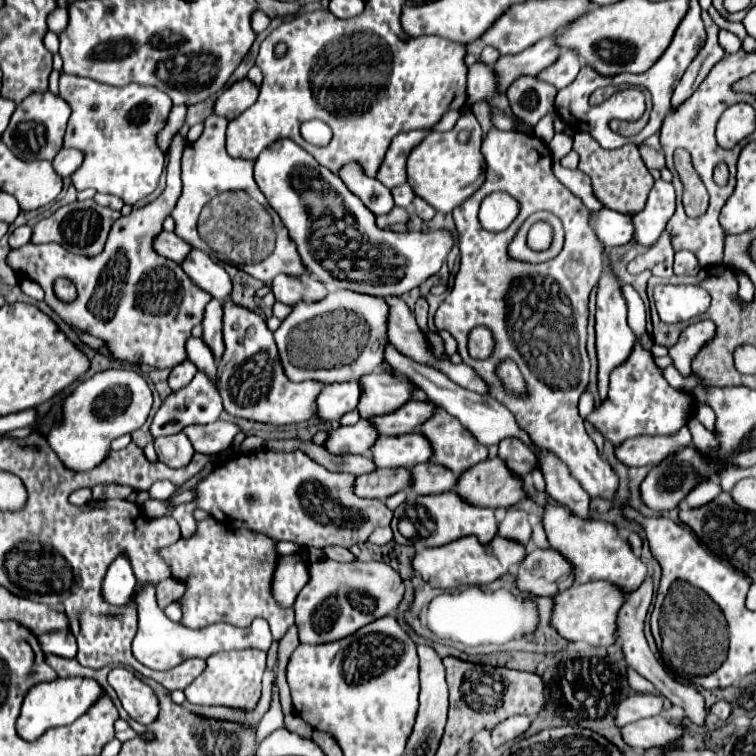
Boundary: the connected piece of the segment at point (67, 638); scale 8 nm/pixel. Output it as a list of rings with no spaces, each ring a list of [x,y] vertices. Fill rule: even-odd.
[[[69,629],[51,631],[47,635],[41,635],[39,643],[45,653],[53,653],[53,655],[59,655],[65,659],[73,659],[77,655],[77,643]]]

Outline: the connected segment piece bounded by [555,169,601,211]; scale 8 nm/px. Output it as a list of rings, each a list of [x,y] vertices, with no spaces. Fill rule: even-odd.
[[[563,169],[563,173],[555,173],[555,177],[567,189],[571,189],[571,193],[575,193],[589,211],[593,211],[595,207],[601,207],[601,201],[595,197],[595,193],[591,189],[591,181],[579,169]]]

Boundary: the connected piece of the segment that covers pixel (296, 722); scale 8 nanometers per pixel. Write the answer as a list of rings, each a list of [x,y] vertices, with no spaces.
[[[287,719],[287,729],[295,731],[299,735],[311,735],[313,733],[311,725],[307,725],[303,719]]]

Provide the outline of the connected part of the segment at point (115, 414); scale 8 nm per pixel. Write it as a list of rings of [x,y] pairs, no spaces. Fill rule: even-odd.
[[[107,369],[81,381],[61,407],[61,419],[51,425],[47,441],[69,471],[91,471],[111,453],[111,441],[143,427],[151,411],[151,389],[147,381],[129,369]]]

